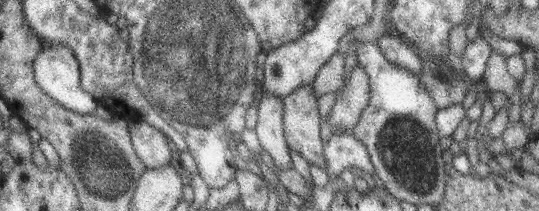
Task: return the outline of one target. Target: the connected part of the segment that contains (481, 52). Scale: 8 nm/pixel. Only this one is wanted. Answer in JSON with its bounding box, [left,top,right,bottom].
[460,33,492,85]

